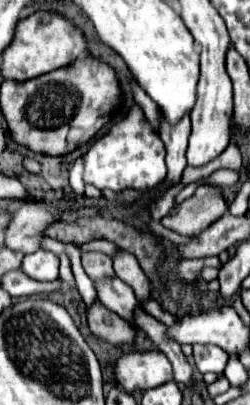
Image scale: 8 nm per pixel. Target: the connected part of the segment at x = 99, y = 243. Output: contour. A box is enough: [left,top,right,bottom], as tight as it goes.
[75,240,118,256]

